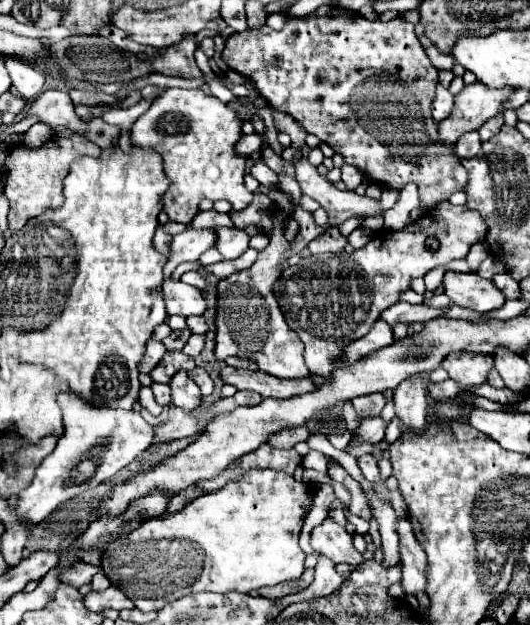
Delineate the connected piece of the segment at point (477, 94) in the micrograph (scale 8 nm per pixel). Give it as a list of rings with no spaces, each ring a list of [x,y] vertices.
[[[482,82],[466,84],[456,96],[450,118],[438,124],[438,140],[446,146],[454,146],[456,140],[472,130],[478,130],[486,120],[500,114],[504,102],[514,94],[514,88],[492,90]]]

